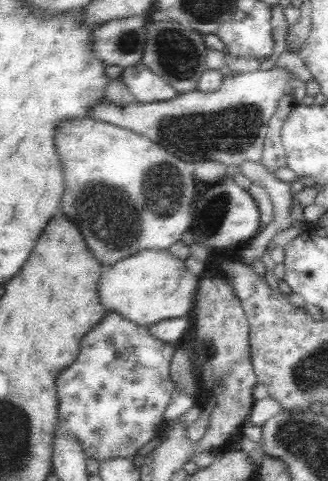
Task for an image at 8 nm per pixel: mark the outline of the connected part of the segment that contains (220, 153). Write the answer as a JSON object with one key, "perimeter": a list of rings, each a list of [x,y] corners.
{"perimeter":[[[274,66],[269,70],[258,69],[254,72],[238,73],[232,77],[225,76],[216,92],[203,93],[196,89],[178,94],[170,100],[157,103],[141,103],[134,100],[125,106],[114,105],[107,99],[102,99],[90,107],[87,115],[145,136],[160,144],[170,154],[191,164],[196,161],[218,160],[226,166],[238,166],[243,160],[250,160],[253,163],[261,159],[264,139],[269,129],[269,120],[274,114],[277,100],[282,95],[294,91],[292,83],[295,80],[296,78],[288,70]]]}

